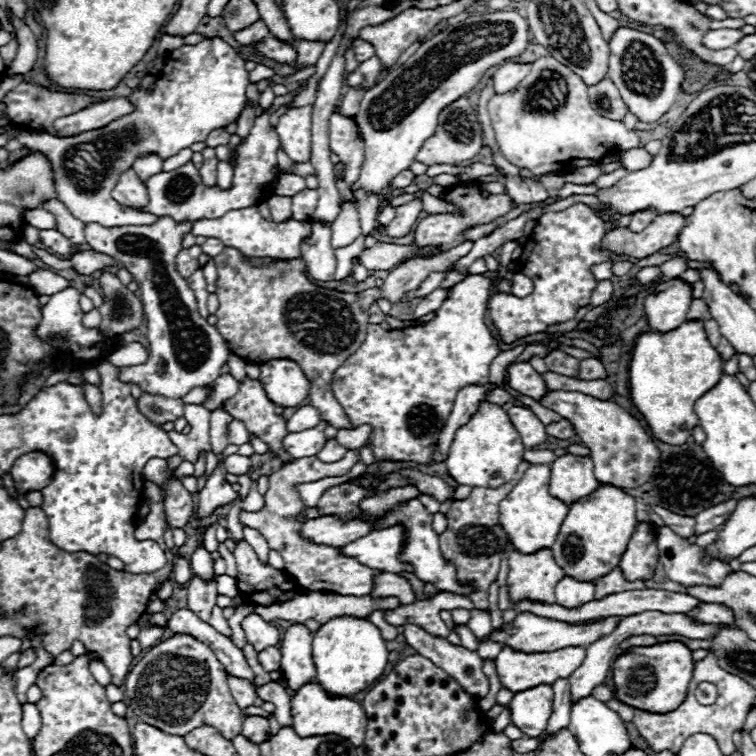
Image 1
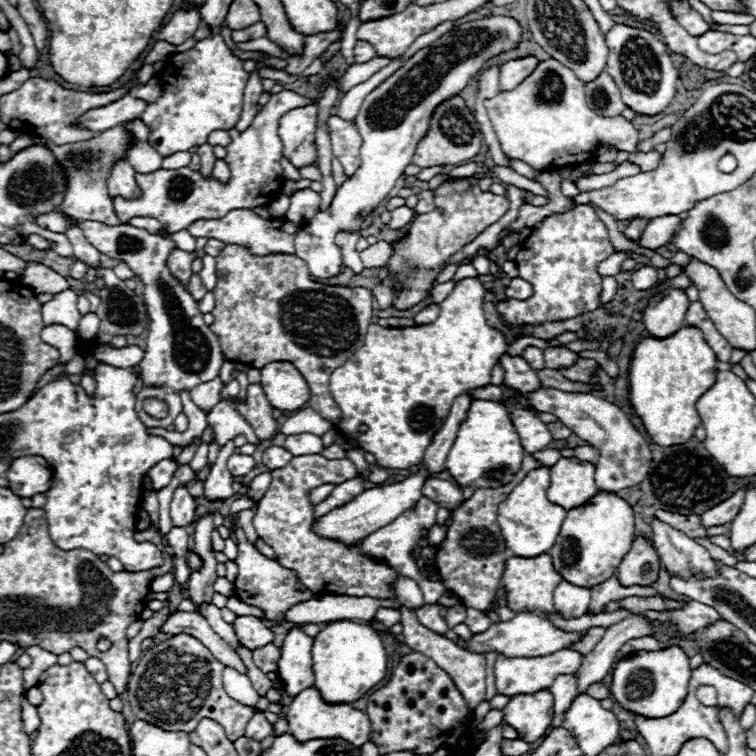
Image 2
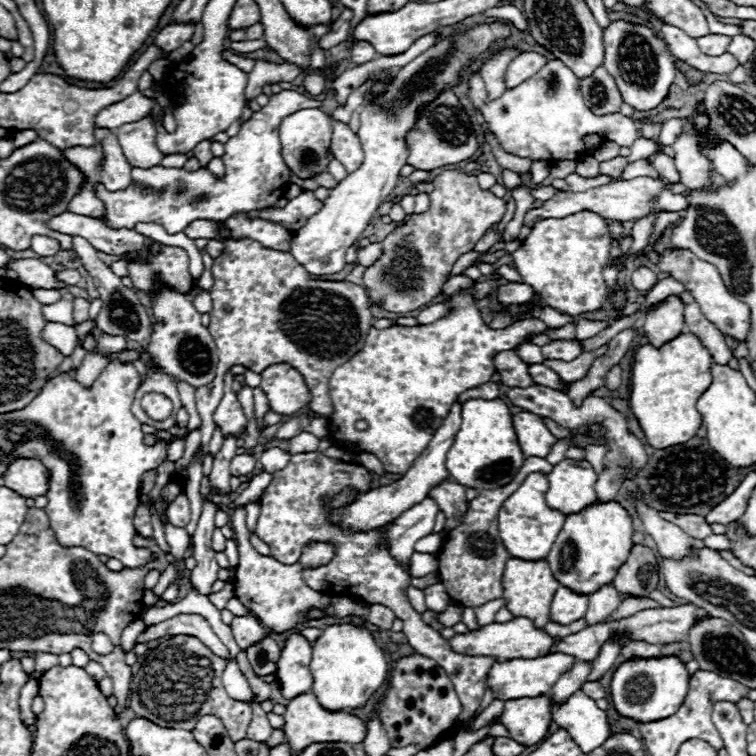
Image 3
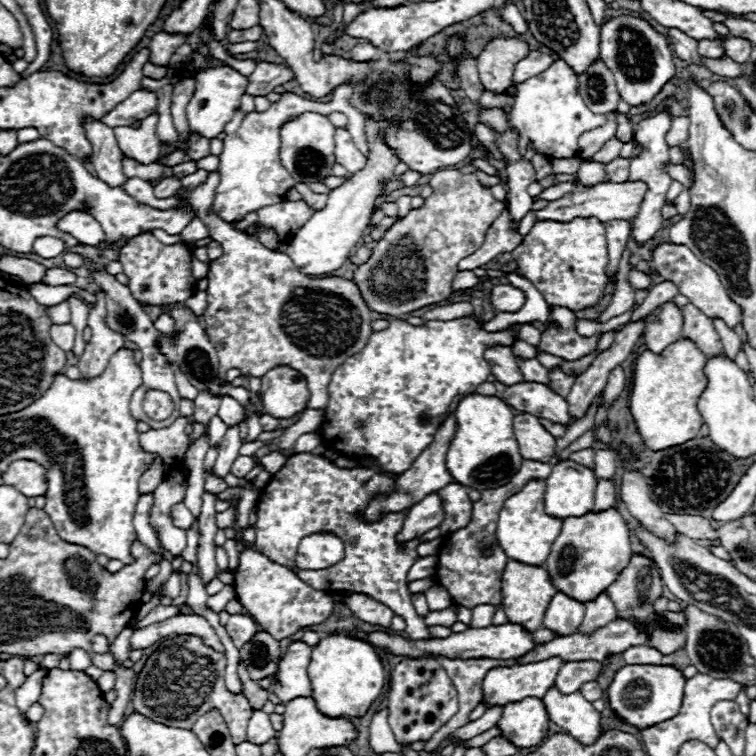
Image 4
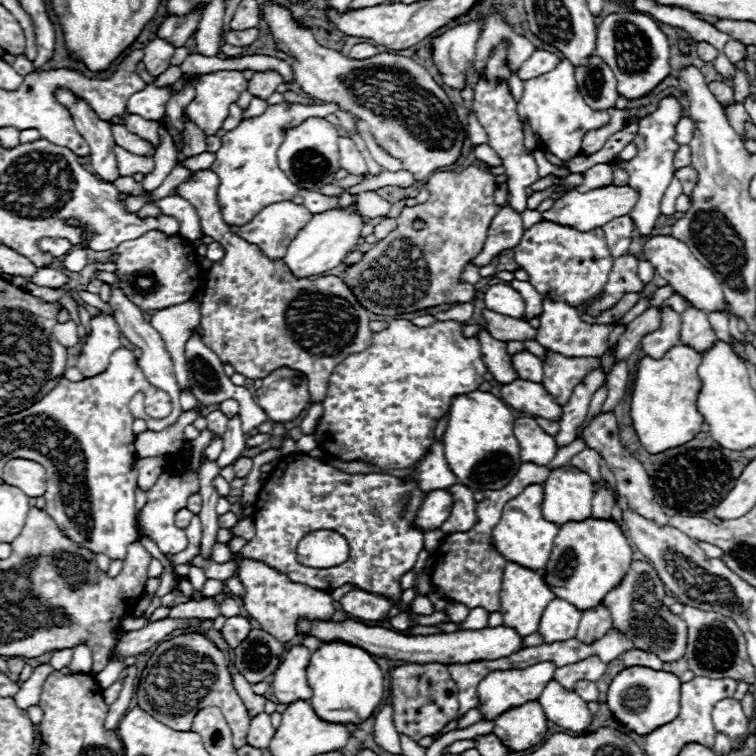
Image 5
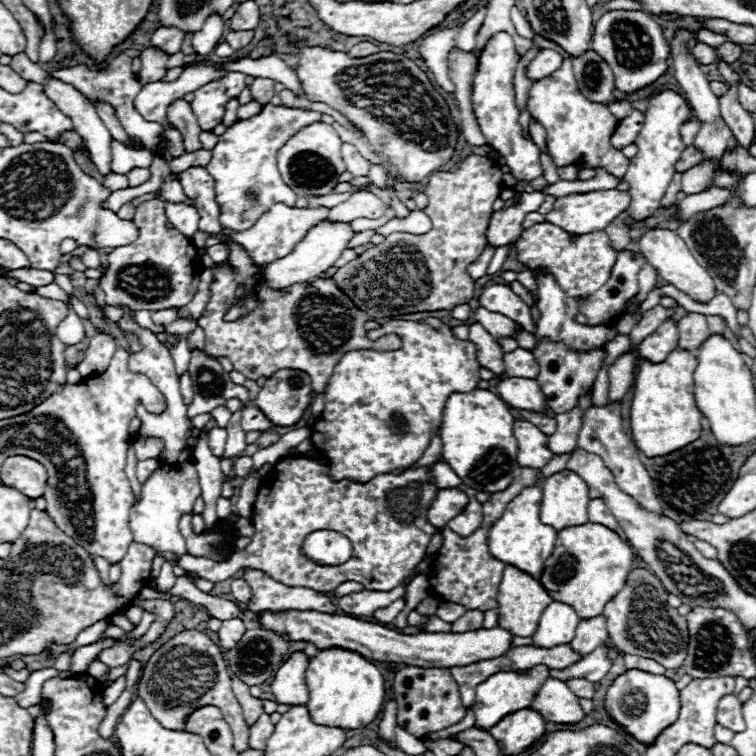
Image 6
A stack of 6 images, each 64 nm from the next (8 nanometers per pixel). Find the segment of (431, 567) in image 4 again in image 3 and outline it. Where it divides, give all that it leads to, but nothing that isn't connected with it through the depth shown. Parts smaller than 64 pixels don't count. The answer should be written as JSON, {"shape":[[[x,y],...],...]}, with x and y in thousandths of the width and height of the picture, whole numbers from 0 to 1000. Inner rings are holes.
{"shape":[[[549,730],[544,738],[544,763],[558,763],[567,758],[578,757],[579,739],[575,733]]]}

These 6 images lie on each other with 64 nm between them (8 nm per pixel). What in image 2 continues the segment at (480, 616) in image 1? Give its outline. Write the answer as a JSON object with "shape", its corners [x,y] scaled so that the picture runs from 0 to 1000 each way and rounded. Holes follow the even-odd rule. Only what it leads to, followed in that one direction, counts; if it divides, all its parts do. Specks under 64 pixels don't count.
{"shape":[[[619,804],[619,815],[616,815],[616,828],[624,833],[624,839],[638,839],[651,828],[651,820],[627,804]]]}

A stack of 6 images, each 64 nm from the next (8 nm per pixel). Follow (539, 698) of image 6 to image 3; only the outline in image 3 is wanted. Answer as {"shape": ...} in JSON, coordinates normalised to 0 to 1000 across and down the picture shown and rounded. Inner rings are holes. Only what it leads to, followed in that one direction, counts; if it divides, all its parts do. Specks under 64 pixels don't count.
{"shape":[[[770,913],[757,918],[757,923],[751,923],[746,931],[730,929],[730,947],[741,963],[751,966],[751,971],[775,997],[796,987],[810,974],[804,944],[794,939]]]}

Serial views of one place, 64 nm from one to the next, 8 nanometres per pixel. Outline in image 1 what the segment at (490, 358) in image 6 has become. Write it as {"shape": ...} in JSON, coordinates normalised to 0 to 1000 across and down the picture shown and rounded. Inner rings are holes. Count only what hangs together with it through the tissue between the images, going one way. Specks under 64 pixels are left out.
{"shape":[[[698,479],[675,481],[672,484],[672,497],[675,497],[675,505],[672,505],[675,513],[685,516],[693,524],[701,524],[709,532],[714,532],[725,521],[720,500],[712,497],[712,492]]]}

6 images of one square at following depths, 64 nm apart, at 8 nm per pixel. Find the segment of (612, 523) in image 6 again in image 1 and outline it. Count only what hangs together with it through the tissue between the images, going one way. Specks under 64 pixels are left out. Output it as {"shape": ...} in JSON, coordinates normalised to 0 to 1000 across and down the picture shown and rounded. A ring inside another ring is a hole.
{"shape":[[[743,516],[725,519],[725,524],[714,534],[757,558],[772,590],[780,593],[780,603],[786,608],[786,627],[794,640],[841,646],[857,638],[857,632],[865,627],[865,619],[873,611],[873,595],[865,587],[857,569],[847,561],[847,556],[831,548],[823,537],[802,529],[799,532],[788,529],[767,519],[743,519]]]}

